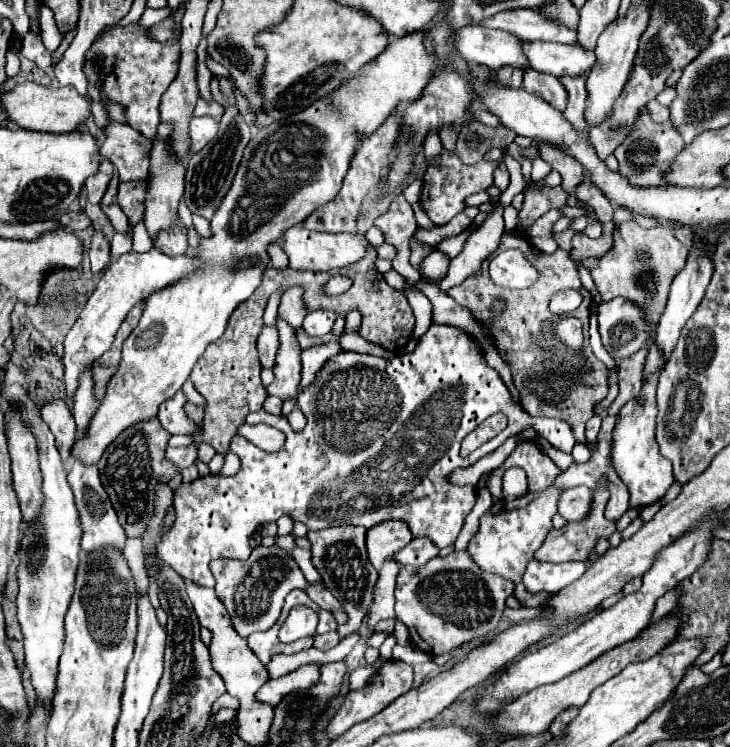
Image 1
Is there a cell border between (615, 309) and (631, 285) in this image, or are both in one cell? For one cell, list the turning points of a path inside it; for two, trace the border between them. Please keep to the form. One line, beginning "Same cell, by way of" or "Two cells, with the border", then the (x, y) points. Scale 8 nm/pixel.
Two cells, with the border (602, 302), (607, 302), (617, 297), (624, 297), (632, 301), (644, 314), (644, 320), (648, 328), (650, 328), (650, 337)

